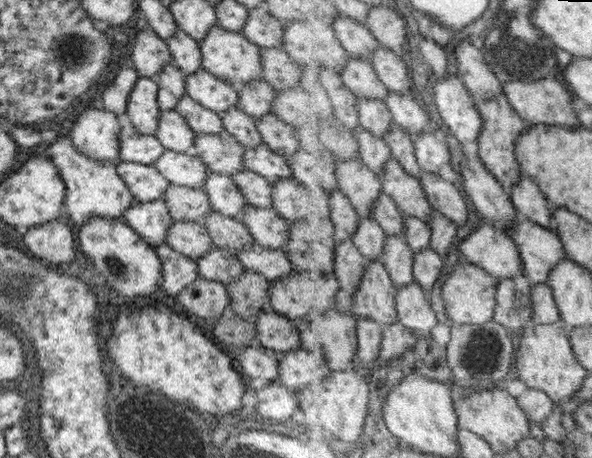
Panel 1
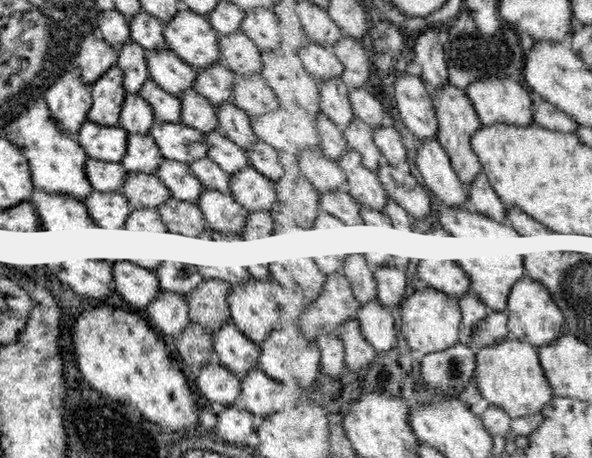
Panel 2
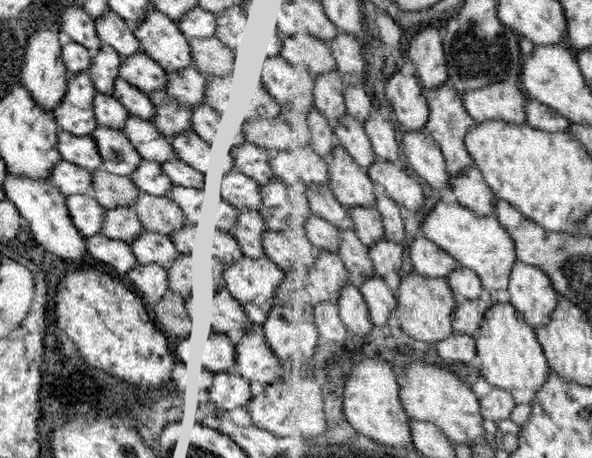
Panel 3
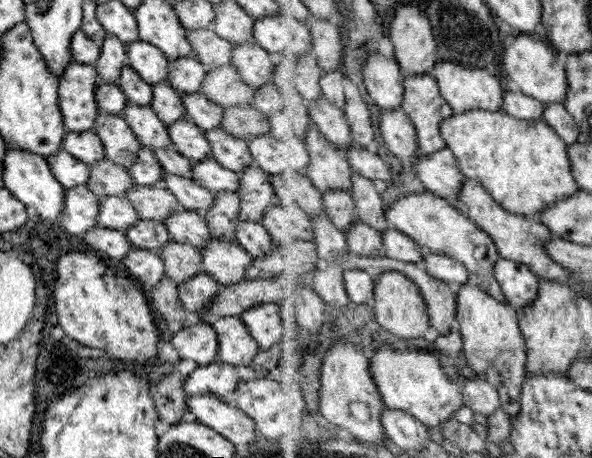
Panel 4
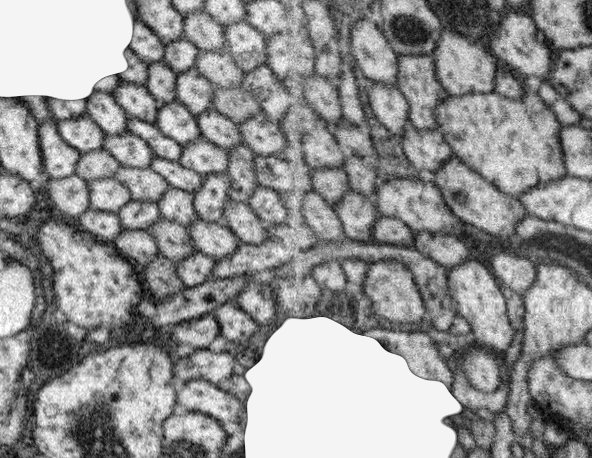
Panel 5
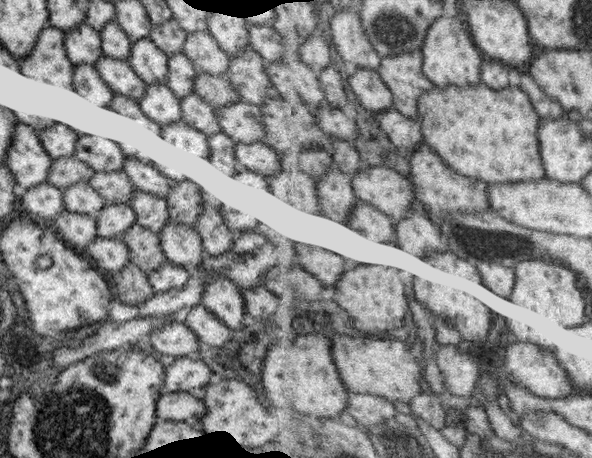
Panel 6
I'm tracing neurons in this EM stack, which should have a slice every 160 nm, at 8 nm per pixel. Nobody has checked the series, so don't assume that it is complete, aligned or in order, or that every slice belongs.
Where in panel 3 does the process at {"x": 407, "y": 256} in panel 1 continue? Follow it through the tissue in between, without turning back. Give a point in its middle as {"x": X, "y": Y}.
{"x": 355, "y": 254}

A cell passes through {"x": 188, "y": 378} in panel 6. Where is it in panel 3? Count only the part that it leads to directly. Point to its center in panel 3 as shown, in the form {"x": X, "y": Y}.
{"x": 228, "y": 390}

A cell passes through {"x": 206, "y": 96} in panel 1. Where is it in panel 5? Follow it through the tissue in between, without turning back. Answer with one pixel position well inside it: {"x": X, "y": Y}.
{"x": 141, "y": 41}

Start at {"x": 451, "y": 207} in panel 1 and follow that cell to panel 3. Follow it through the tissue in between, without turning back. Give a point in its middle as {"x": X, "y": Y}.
{"x": 401, "y": 187}

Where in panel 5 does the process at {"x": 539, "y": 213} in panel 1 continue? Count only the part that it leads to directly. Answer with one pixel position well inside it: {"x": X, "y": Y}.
{"x": 427, "y": 150}

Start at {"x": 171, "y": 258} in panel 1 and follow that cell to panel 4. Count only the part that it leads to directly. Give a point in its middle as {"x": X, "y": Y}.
{"x": 110, "y": 241}

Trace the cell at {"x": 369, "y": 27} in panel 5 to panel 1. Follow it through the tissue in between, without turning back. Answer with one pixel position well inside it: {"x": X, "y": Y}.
{"x": 451, "y": 97}

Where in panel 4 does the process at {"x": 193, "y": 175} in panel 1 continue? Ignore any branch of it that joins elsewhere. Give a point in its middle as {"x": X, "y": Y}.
{"x": 119, "y": 145}

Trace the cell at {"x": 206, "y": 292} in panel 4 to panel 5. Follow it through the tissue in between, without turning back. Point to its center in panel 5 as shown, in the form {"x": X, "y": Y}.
{"x": 195, "y": 269}

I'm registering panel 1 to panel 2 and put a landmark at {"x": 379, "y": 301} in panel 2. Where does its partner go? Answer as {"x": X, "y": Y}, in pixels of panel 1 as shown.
{"x": 406, "y": 273}

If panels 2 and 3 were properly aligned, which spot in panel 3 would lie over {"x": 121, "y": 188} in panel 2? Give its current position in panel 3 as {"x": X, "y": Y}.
{"x": 112, "y": 198}

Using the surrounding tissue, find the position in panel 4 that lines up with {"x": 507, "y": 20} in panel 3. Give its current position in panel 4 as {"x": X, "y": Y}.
{"x": 498, "y": 19}

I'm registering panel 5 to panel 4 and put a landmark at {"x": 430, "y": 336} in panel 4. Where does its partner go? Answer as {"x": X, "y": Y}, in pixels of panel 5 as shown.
{"x": 439, "y": 328}

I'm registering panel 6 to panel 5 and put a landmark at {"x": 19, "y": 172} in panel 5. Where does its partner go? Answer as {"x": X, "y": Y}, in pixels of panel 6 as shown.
{"x": 8, "y": 187}

